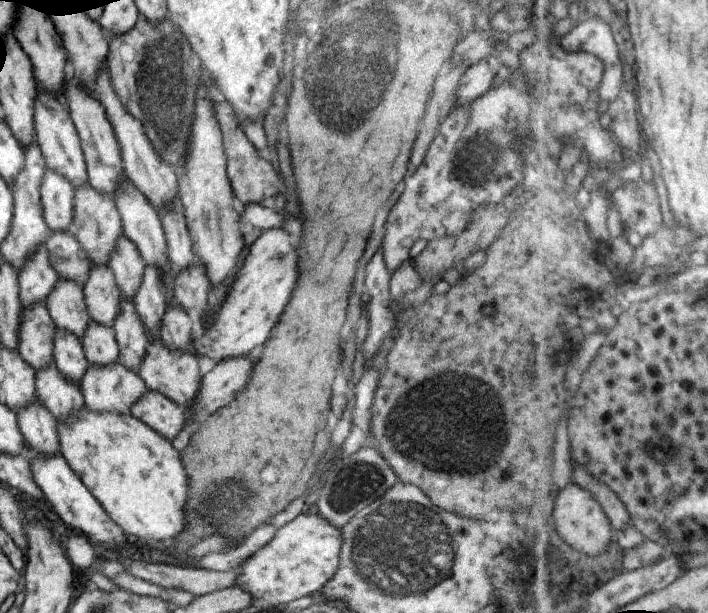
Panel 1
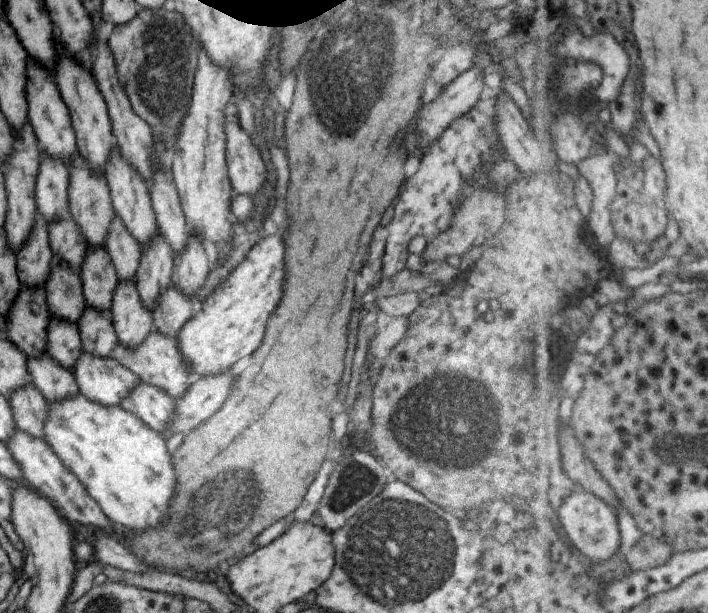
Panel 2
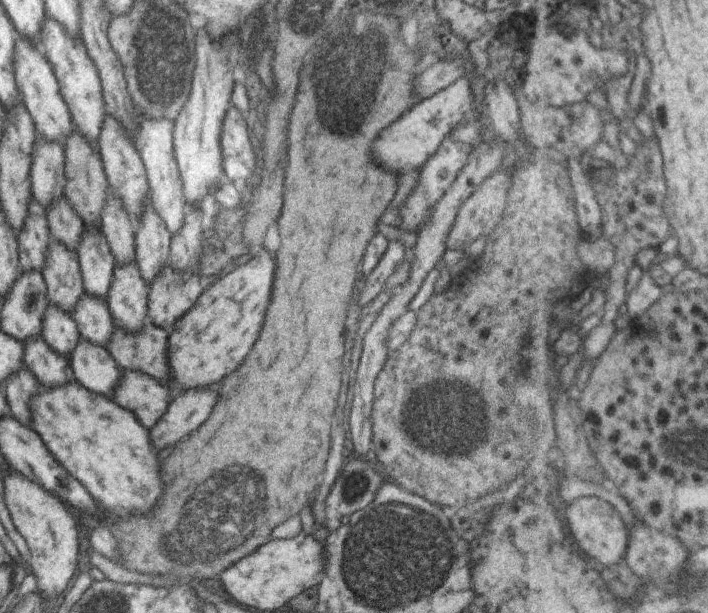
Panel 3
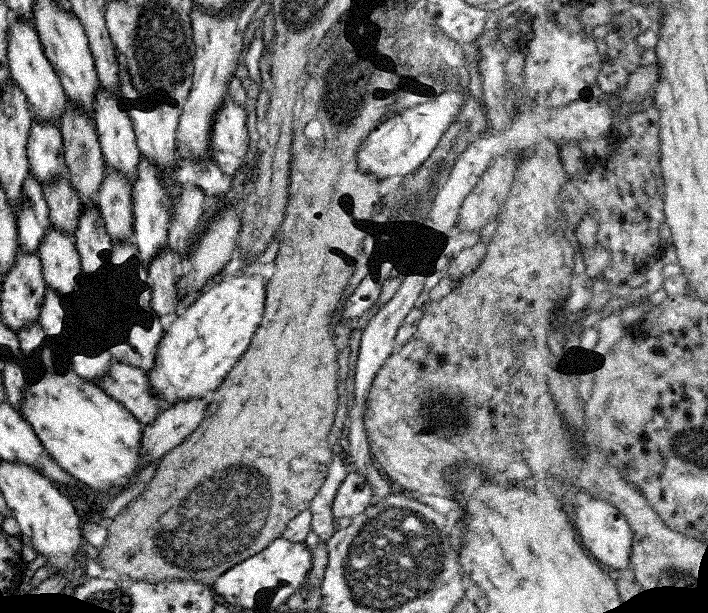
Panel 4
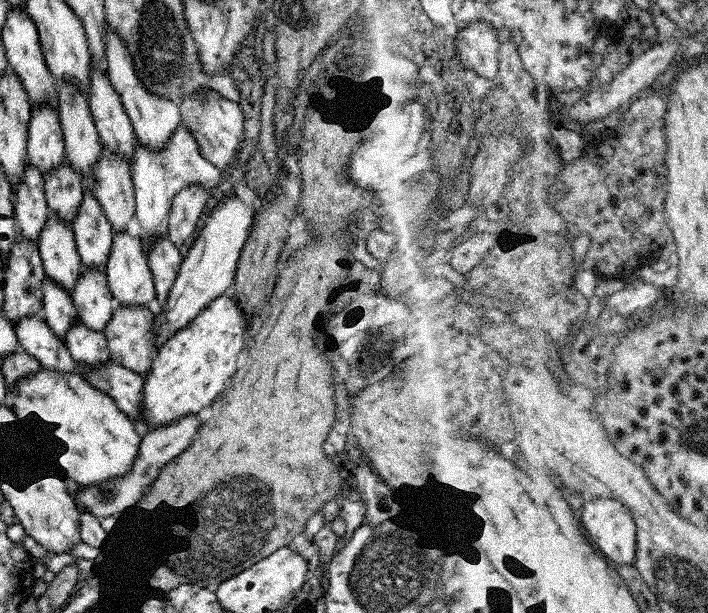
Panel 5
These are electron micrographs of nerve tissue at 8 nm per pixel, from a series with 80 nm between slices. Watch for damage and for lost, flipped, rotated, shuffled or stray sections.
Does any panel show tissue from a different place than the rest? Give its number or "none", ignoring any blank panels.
none

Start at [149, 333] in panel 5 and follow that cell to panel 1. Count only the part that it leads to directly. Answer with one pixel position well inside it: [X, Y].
[175, 373]

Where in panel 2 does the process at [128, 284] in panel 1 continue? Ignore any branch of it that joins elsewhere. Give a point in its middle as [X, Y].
[124, 252]

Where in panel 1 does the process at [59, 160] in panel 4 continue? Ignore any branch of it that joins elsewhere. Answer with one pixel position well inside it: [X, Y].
[56, 194]

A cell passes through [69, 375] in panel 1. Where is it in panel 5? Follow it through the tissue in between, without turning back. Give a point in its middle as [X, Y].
[57, 310]

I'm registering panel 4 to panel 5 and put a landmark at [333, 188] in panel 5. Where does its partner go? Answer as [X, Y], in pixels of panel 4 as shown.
[332, 181]

